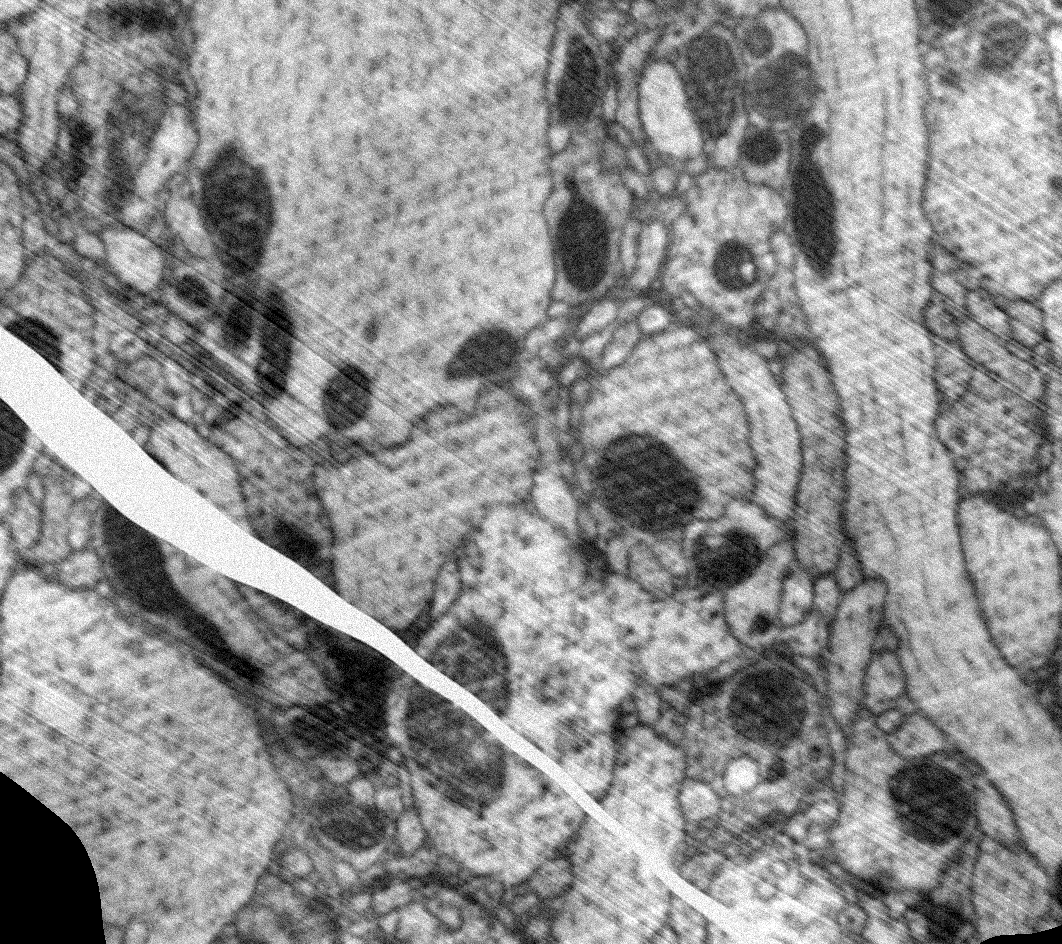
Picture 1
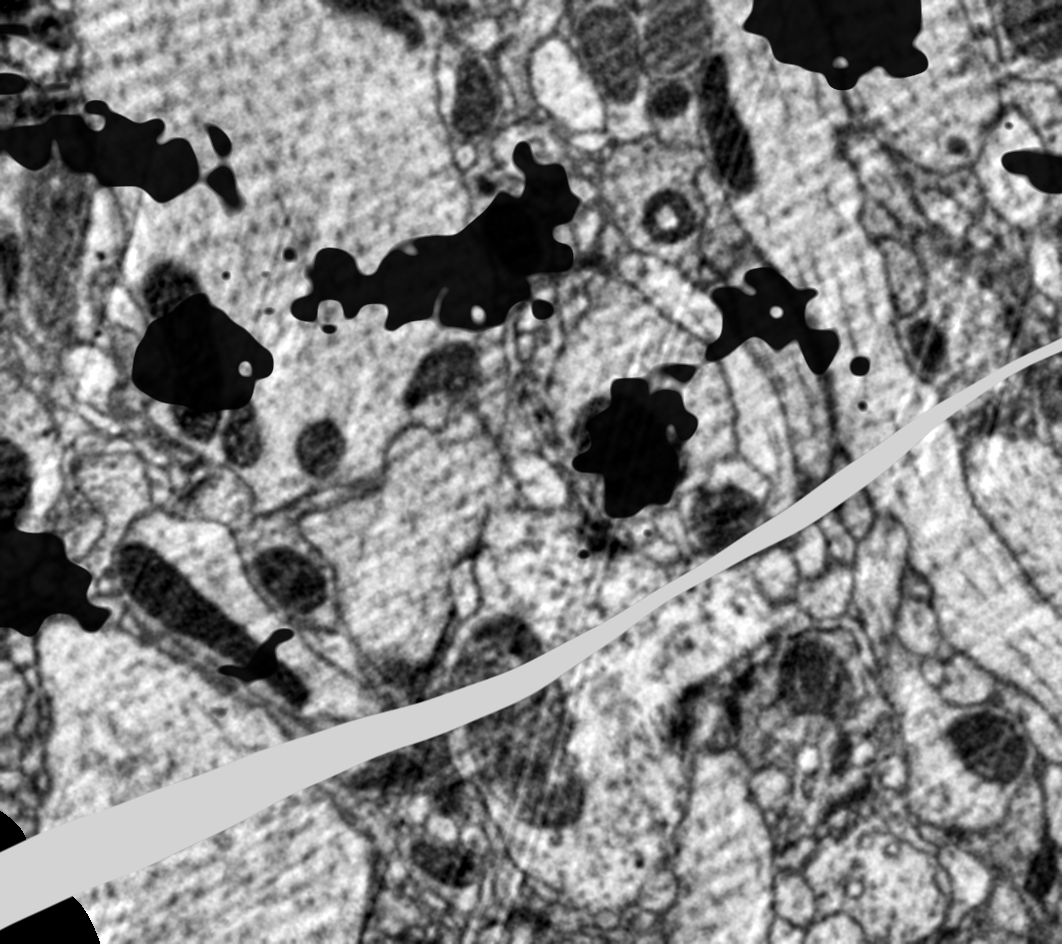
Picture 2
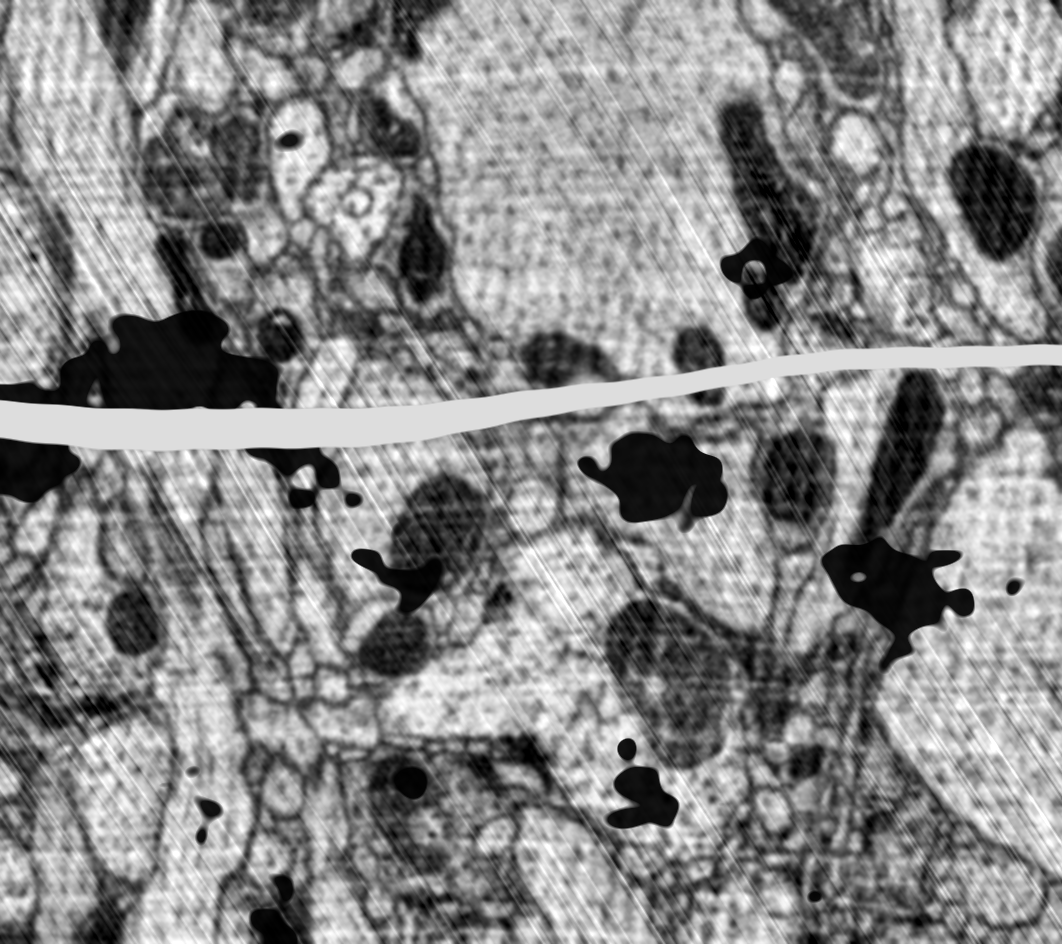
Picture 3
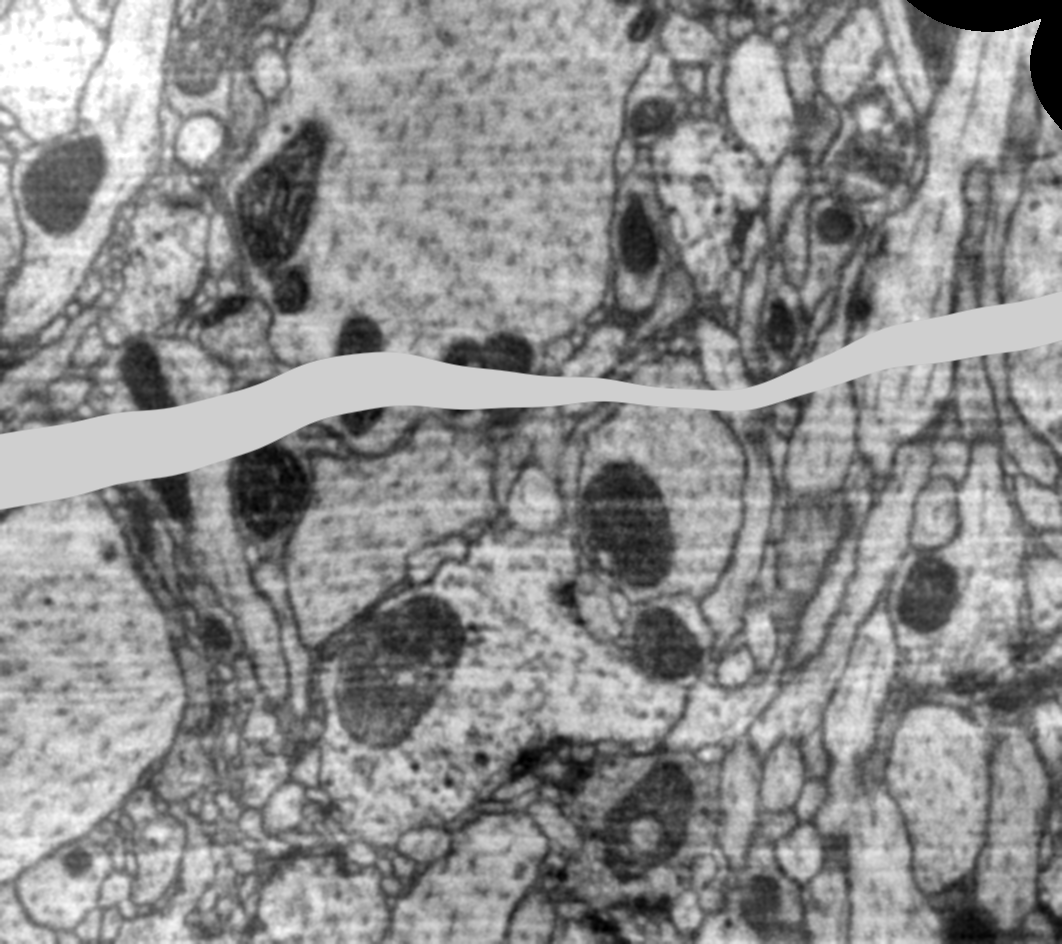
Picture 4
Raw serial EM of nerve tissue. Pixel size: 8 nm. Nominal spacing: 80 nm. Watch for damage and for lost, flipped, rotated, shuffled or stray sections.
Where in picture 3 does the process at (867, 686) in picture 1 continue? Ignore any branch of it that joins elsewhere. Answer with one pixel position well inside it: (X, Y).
(281, 791)

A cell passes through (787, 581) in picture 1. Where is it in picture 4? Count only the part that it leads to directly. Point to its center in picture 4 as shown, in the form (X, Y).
(736, 669)

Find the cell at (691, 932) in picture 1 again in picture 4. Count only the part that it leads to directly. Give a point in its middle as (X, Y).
(532, 923)

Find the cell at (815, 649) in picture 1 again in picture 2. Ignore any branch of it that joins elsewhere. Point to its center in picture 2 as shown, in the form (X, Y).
(827, 597)

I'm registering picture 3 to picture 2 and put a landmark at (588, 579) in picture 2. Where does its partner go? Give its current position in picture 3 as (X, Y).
(539, 621)

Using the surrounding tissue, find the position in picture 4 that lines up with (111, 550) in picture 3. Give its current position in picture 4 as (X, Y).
(953, 526)

